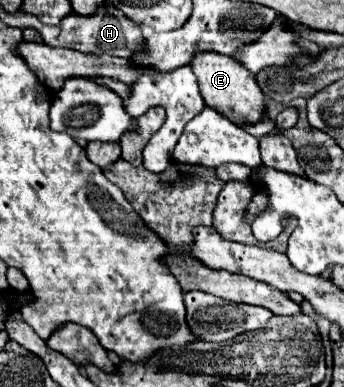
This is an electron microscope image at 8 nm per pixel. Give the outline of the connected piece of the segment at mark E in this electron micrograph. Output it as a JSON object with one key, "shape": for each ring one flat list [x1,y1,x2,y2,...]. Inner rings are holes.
{"shape":[[196,54,196,58,190,64,198,76,200,92,208,108,214,108,218,114,226,116,236,126,244,124,256,124,262,120,262,114,266,110,266,98,260,92,254,74,246,72,242,64,236,64,230,56,224,54]]}

